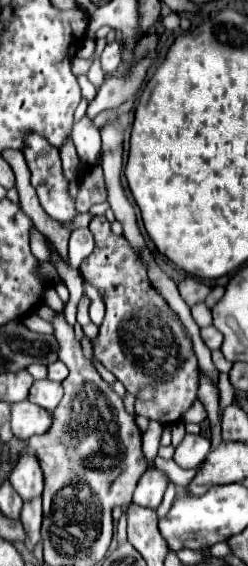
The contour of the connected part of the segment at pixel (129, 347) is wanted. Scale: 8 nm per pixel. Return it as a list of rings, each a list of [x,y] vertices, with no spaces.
[[[107,217],[91,219],[89,229],[95,237],[95,251],[81,263],[79,271],[85,281],[101,291],[107,305],[105,321],[99,327],[95,343],[95,357],[133,397],[137,397],[139,387],[147,383],[157,389],[153,401],[135,401],[137,415],[159,421],[161,425],[177,423],[191,409],[197,393],[195,379],[199,379],[199,375],[191,339],[187,339],[179,317],[171,311],[171,307],[167,307],[167,301],[149,289],[145,269],[135,259],[131,247],[127,247],[127,239],[111,231]]]

